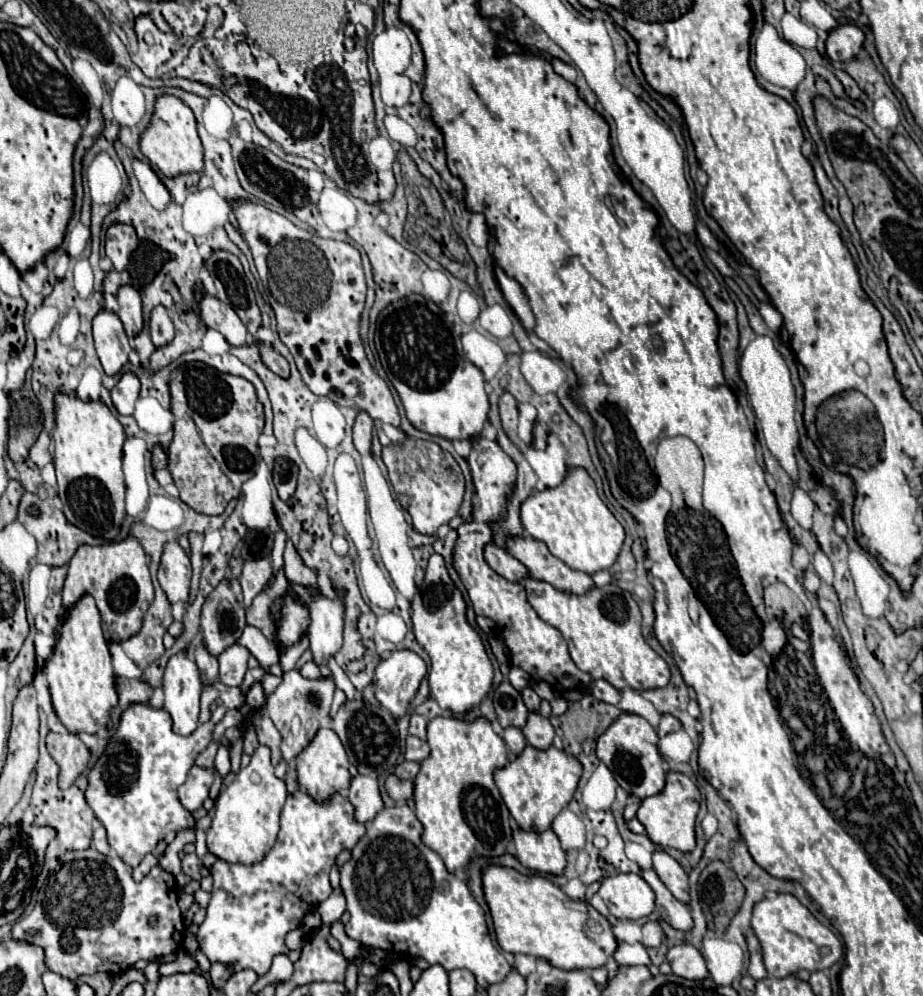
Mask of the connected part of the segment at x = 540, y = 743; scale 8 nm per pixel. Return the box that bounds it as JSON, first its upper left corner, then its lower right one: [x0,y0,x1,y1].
[522,712,554,750]

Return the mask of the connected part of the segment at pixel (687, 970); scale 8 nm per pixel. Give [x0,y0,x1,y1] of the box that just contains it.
[666,944,708,980]

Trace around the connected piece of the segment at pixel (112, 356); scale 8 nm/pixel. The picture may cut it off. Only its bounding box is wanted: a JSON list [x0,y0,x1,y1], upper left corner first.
[92,310,132,376]

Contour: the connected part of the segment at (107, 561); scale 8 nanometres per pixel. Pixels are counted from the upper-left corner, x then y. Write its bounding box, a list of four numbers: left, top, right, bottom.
[62,536,154,642]

